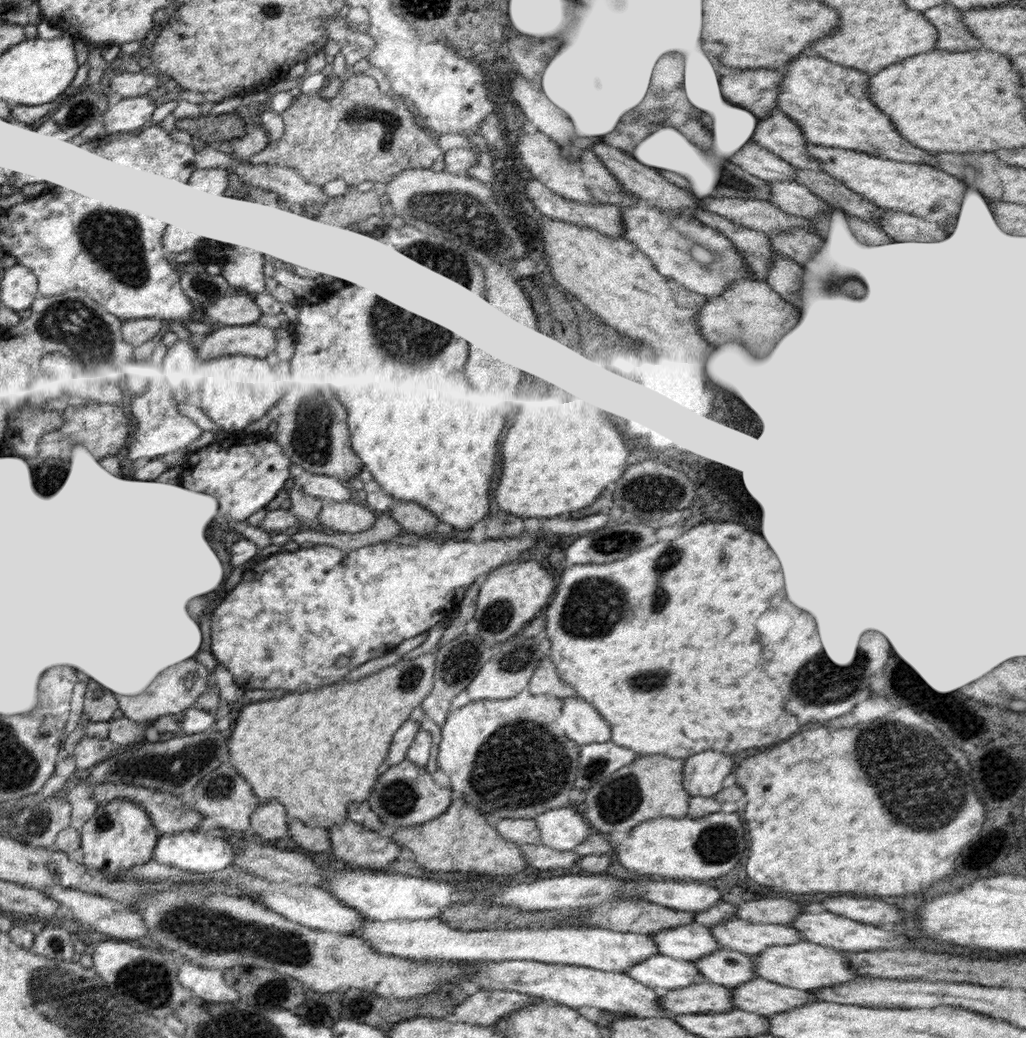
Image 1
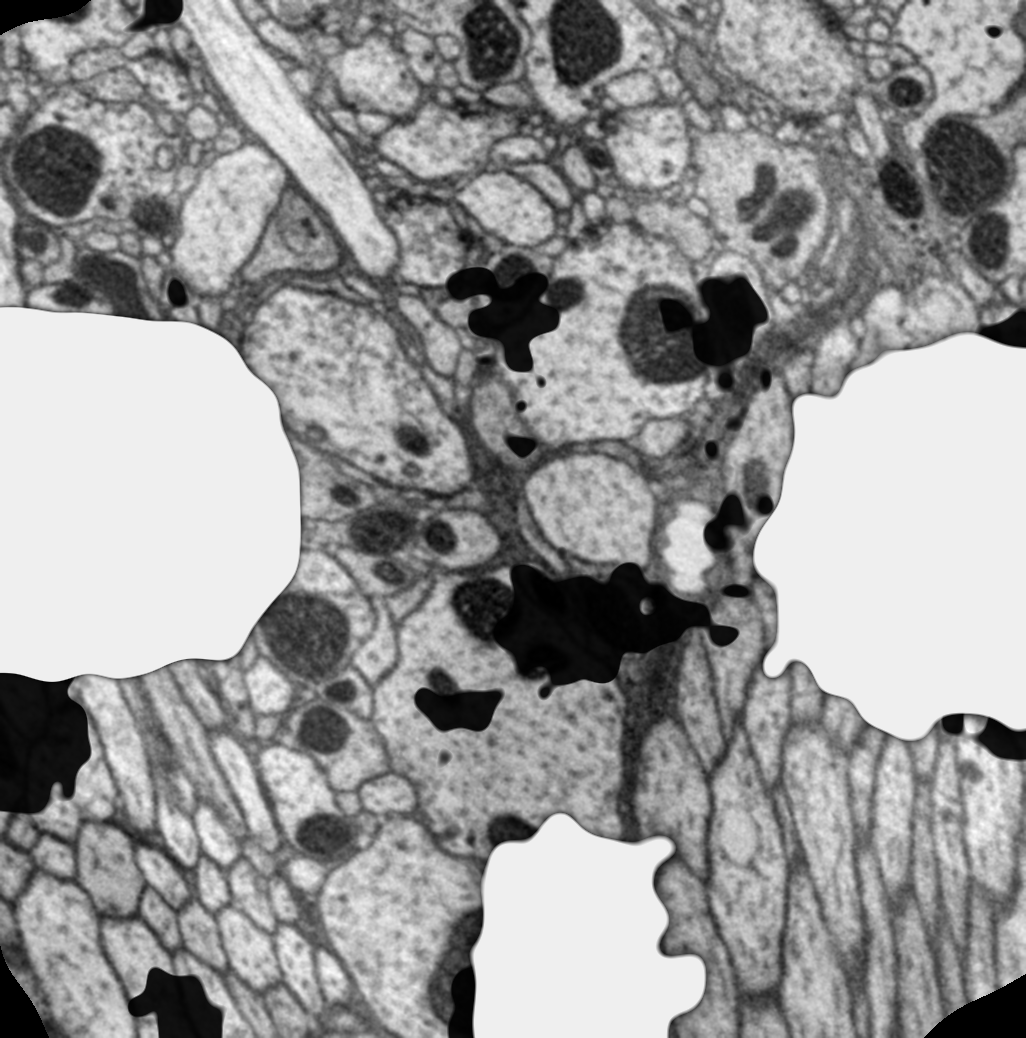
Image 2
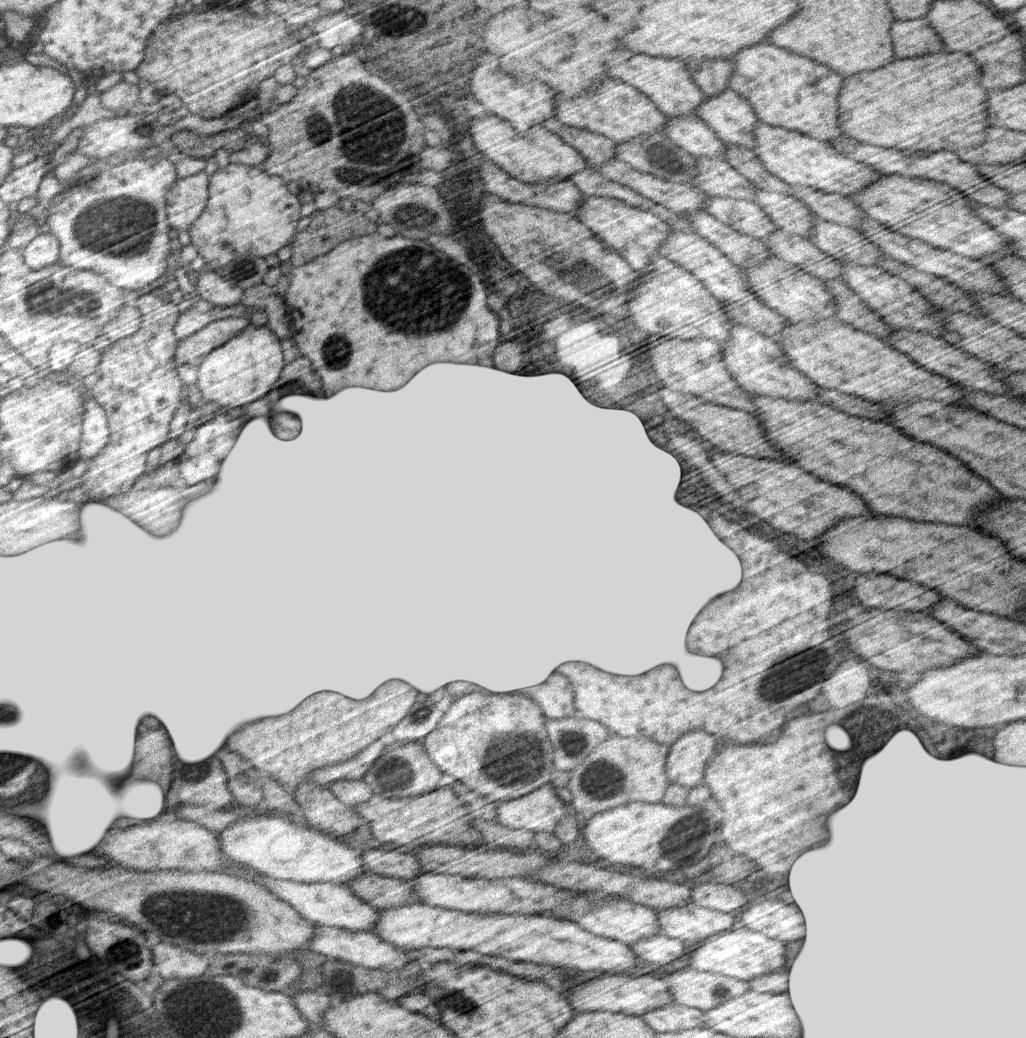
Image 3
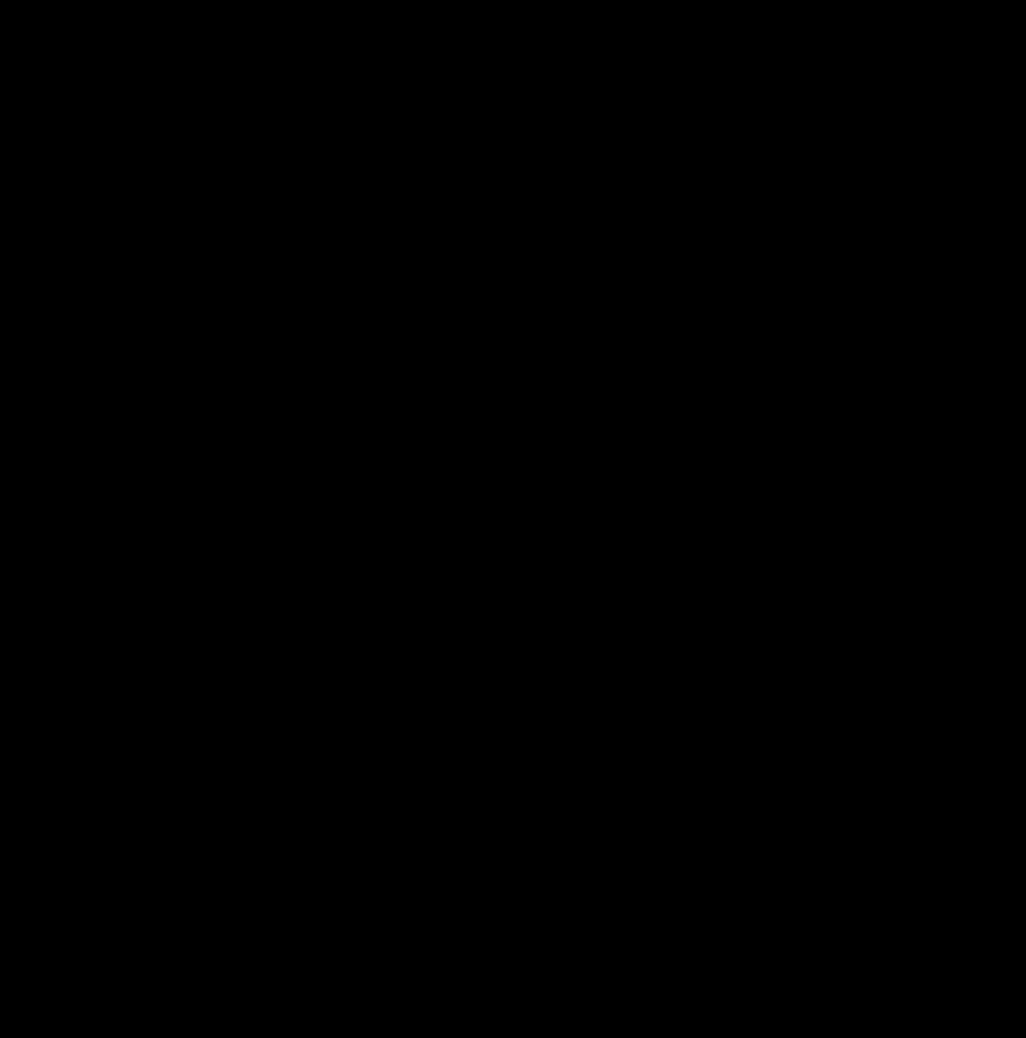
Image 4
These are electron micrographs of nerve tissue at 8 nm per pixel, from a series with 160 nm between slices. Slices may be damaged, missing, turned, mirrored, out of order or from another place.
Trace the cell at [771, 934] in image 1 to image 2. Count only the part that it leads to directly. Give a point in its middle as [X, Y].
[247, 887]

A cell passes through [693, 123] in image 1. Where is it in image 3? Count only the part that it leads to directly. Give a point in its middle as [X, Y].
[609, 107]

